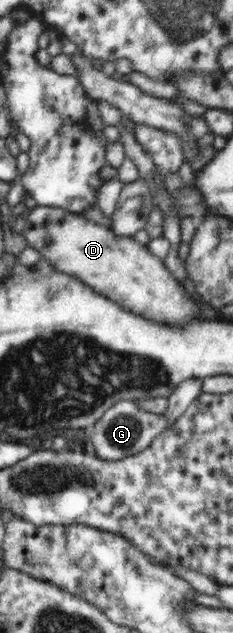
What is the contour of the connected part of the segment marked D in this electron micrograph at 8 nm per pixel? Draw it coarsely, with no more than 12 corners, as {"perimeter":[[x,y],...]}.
{"perimeter":[[37,205],[26,242],[148,320],[206,320],[159,254]]}

